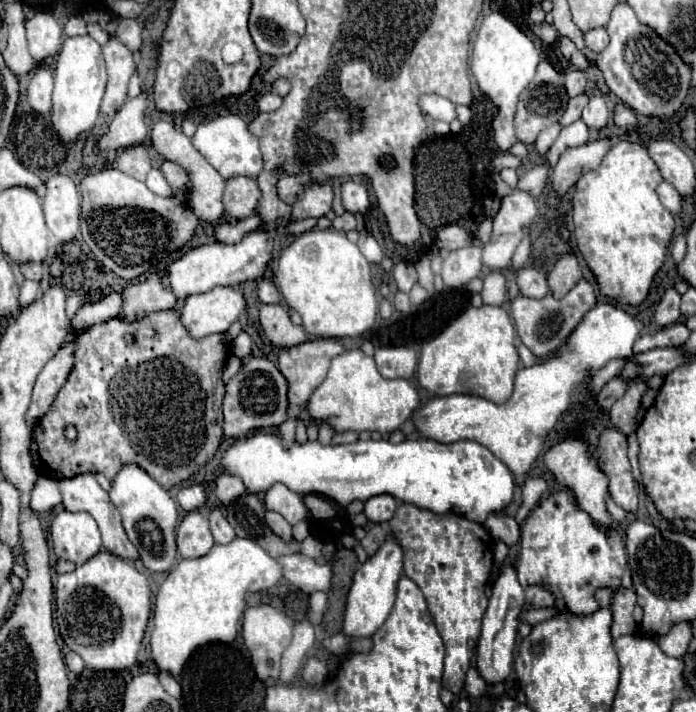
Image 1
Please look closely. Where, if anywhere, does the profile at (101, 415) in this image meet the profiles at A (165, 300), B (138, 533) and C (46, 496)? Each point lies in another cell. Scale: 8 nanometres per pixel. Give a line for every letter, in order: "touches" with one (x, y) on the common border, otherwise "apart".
A: touches (144, 317)
B: touches (145, 470)
C: touches (48, 476)

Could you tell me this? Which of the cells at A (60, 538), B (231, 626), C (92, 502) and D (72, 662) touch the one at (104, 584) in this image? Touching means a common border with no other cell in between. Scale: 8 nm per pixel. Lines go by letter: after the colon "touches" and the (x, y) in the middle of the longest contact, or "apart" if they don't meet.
A: touches (89, 557)
B: touches (152, 613)
C: touches (118, 556)
D: touches (78, 655)

